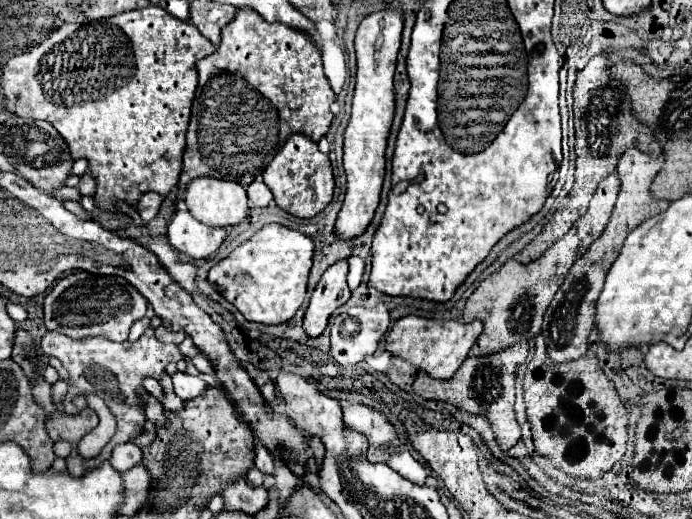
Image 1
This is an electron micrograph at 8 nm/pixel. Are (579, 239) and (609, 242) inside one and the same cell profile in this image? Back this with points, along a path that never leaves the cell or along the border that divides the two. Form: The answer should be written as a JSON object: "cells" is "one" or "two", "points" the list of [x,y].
{"cells":"two","points":[[566,277],[573,264],[578,259],[581,259],[582,255],[585,255],[590,245],[598,237],[601,237],[616,204]]}

